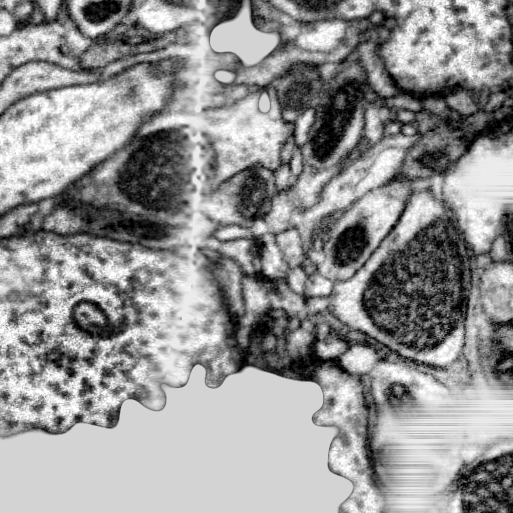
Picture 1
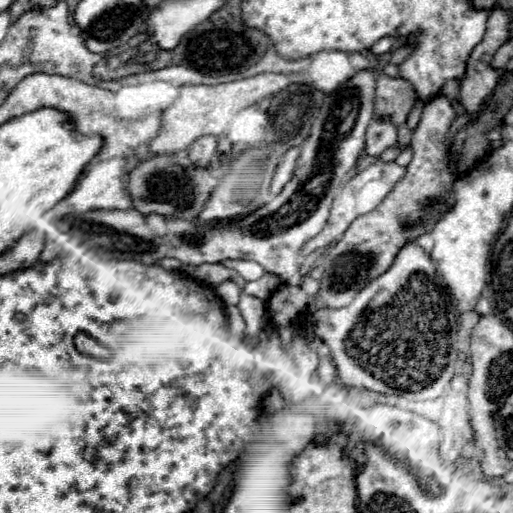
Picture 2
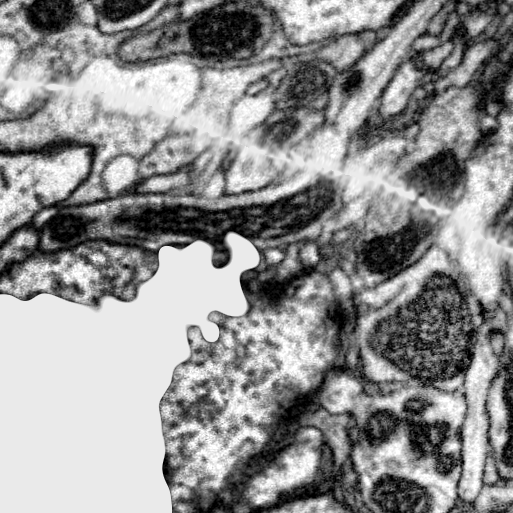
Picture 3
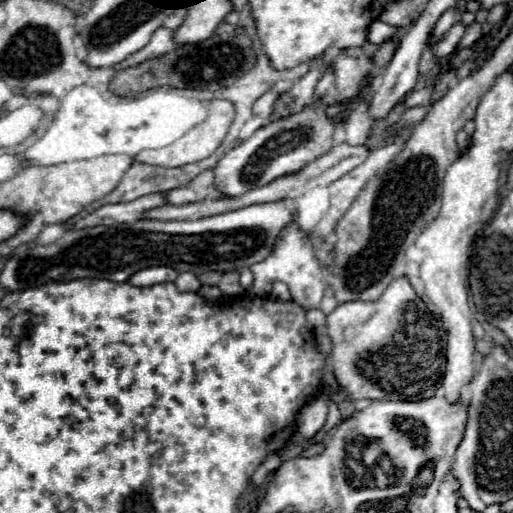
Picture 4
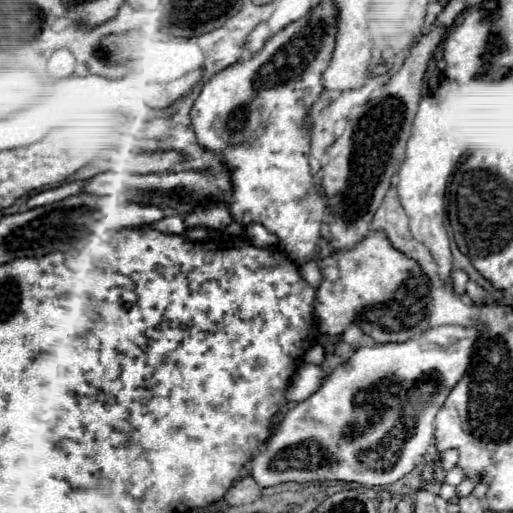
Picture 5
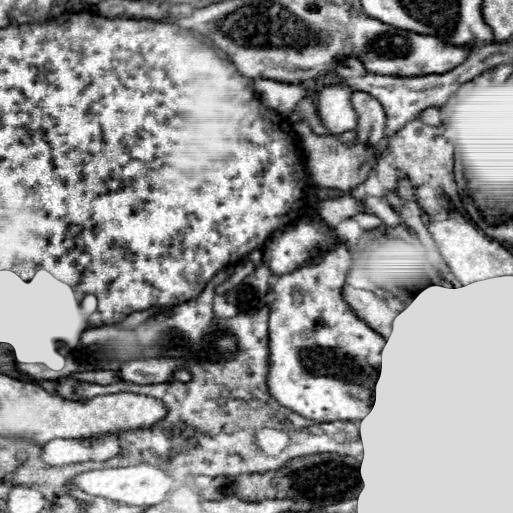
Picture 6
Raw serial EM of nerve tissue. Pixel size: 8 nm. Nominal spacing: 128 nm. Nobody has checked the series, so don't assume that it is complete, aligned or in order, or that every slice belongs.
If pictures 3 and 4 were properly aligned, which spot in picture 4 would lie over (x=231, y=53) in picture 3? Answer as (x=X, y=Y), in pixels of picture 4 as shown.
(x=209, y=86)

